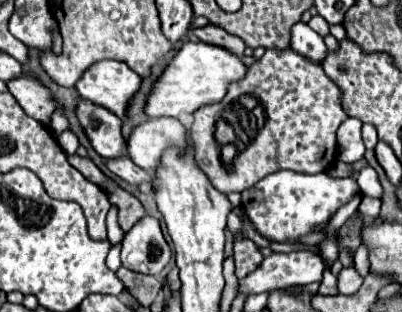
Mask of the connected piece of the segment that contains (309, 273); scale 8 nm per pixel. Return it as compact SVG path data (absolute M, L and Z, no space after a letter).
M310 250L288 252L288 254L272 254L264 258L260 264L260 276L256 272L248 274L240 280L238 292L244 294L260 294L268 290L278 290L292 284L310 284L322 280L322 258Z

